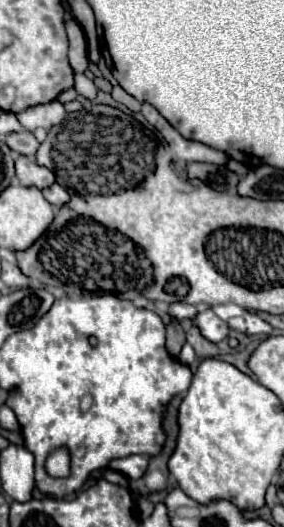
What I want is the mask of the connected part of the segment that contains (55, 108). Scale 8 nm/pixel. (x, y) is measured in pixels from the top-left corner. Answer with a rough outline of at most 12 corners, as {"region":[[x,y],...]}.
{"region":[[58,100],[18,114],[26,130],[50,130],[66,116]]}

